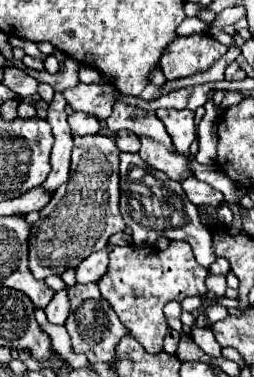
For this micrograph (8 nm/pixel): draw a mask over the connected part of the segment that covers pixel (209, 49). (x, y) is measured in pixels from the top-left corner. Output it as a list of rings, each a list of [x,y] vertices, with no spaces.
[[[207,34],[179,36],[169,46],[169,54],[165,52],[161,58],[161,70],[167,80],[177,80],[185,76],[193,76],[209,66],[215,58],[223,56],[227,46],[209,38]]]

